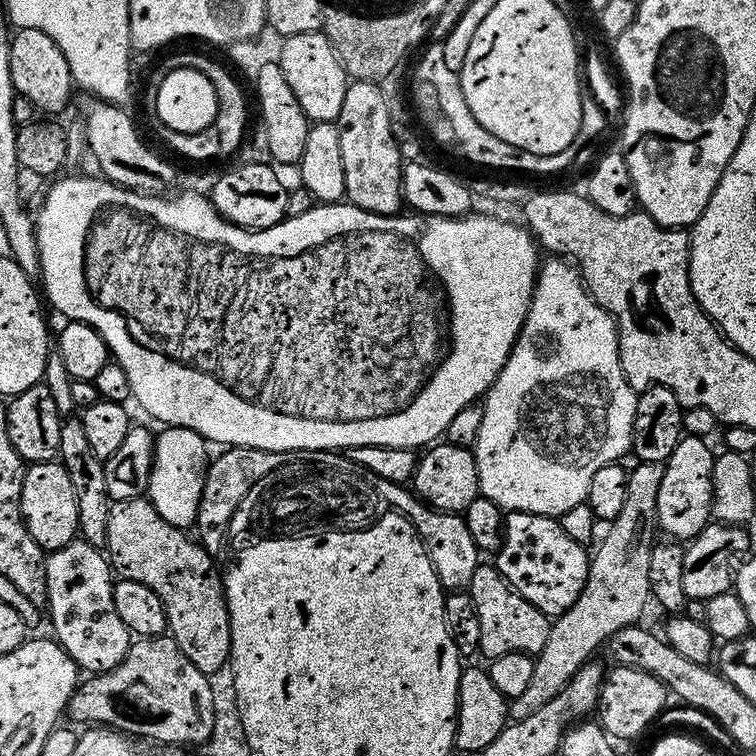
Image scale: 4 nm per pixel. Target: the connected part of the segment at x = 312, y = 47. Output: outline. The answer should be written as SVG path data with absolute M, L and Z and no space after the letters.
M323 31L310 34L294 34L283 37L278 63L290 90L294 90L294 98L298 98L298 106L312 122L336 122L340 119L342 98L346 98L346 90L350 77L344 71L342 62L330 46Z

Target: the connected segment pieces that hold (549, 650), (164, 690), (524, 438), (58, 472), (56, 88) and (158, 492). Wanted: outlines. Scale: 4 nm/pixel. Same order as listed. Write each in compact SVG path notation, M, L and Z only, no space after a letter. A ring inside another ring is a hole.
M637 463L628 474L628 485L626 486L626 506L618 510L618 514L611 517L608 533L599 537L594 551L590 556L588 565L588 577L582 586L580 596L560 616L552 620L550 638L546 638L546 646L535 653L534 674L530 674L530 686L522 690L522 694L511 697L510 716L513 721L526 718L534 714L534 710L541 708L550 698L554 698L570 682L570 678L579 668L589 663L596 651L603 649L608 640L618 630L631 628L637 623L636 620L644 612L644 607L650 604L650 554L652 553L653 541L648 540L652 528L654 532L654 513L658 502L658 486L662 486L662 474L664 464L642 464Z
M170 634L163 636L141 636L133 639L126 658L109 672L101 672L81 683L68 701L66 716L76 726L111 726L129 737L145 736L160 744L207 745L214 730L214 694L212 681L174 642Z
M554 255L547 259L536 273L532 301L518 338L498 378L483 397L482 426L478 426L474 451L480 495L502 510L559 518L570 506L587 501L590 478L597 470L629 455L635 410L632 400L638 393L630 385L624 388L626 378L620 380L622 366L616 368L620 356L612 356L612 333L616 331L613 316L588 293L579 271L567 259ZM538 386L552 386L550 394L540 394L552 410L544 418L548 422L544 422L542 436L552 436L552 442L560 440L560 448L558 444L534 448L534 442L528 448L528 434L534 436L530 418L536 394L532 392ZM598 390L610 394L606 406L604 402L598 406Z
M47 460L41 464L29 463L24 470L20 512L24 515L24 525L45 553L57 552L62 546L77 539L80 531L78 522L78 498L74 494L74 482L66 474L63 464Z
M21 28L12 36L10 78L16 87L16 95L28 98L34 108L44 114L62 111L68 104L68 95L74 92L72 71L66 62L66 54L62 54L62 50L58 50L58 42L54 42L50 34L42 34L42 30Z
M193 428L163 429L161 436L157 435L152 450L152 469L148 479L147 499L152 501L154 510L166 522L175 528L191 529L196 522L196 511L202 498L206 459L204 447L206 441Z

